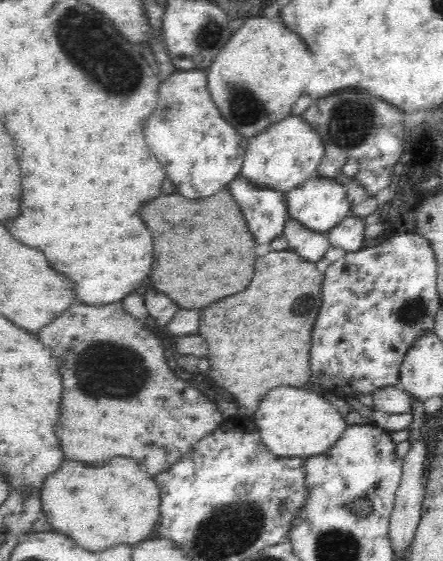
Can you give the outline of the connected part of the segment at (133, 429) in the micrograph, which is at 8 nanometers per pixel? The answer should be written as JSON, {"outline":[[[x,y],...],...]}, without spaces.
{"outline":[[[114,302],[108,306],[86,306],[80,303],[72,303],[67,306],[60,314],[57,314],[50,322],[44,323],[38,330],[37,335],[40,340],[51,349],[55,357],[59,358],[60,375],[62,376],[62,396],[58,404],[58,418],[54,422],[54,436],[60,442],[60,451],[64,458],[82,458],[84,462],[104,462],[112,456],[122,456],[132,458],[138,462],[144,462],[148,468],[150,476],[164,473],[175,466],[182,458],[183,454],[190,451],[198,440],[204,438],[217,430],[226,418],[222,417],[222,412],[214,401],[206,395],[191,388],[189,385],[174,375],[172,368],[168,366],[166,357],[164,357],[164,347],[158,337],[149,327],[145,327],[138,320],[130,316],[121,302]]]}

